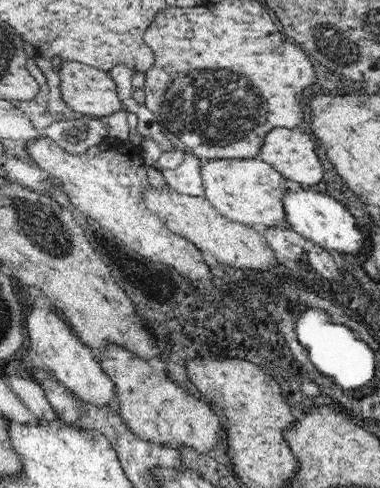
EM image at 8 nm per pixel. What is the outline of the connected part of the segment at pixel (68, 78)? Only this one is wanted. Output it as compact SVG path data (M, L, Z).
M56 61L56 71L60 77L60 91L62 99L74 112L94 117L104 117L125 110L116 92L116 83L110 76L110 72L88 66L80 62Z

